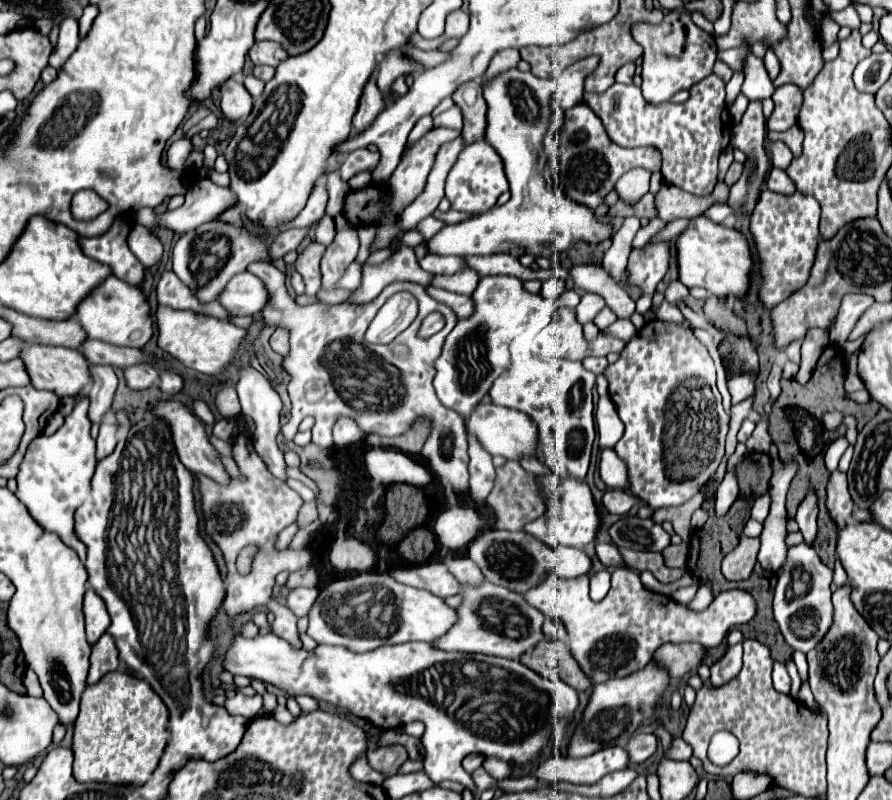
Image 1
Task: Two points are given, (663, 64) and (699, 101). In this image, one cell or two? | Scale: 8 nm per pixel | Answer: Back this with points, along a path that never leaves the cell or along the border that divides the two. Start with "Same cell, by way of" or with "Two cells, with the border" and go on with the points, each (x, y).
Two cells, with the border (690, 91), (692, 89), (692, 86), (695, 86), (698, 82), (701, 82), (702, 80), (704, 80), (704, 78), (707, 78), (710, 74), (713, 73)

